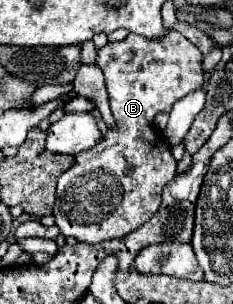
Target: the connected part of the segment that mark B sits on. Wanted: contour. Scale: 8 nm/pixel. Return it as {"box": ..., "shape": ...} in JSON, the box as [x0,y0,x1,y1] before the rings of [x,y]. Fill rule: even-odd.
{"box":[53,32,203,244],"shape":[[[169,32],[169,36],[165,36],[165,40],[159,42],[145,40],[137,34],[129,34],[125,40],[109,42],[107,46],[97,50],[97,64],[101,66],[107,80],[115,126],[107,128],[107,134],[103,134],[93,148],[75,154],[75,164],[57,180],[53,216],[63,236],[73,236],[75,240],[87,244],[121,238],[139,228],[157,212],[161,204],[161,190],[167,182],[173,180],[177,162],[171,156],[171,148],[167,146],[167,142],[155,134],[153,120],[155,114],[169,112],[173,102],[203,86],[201,60],[201,50],[177,32]]]}

